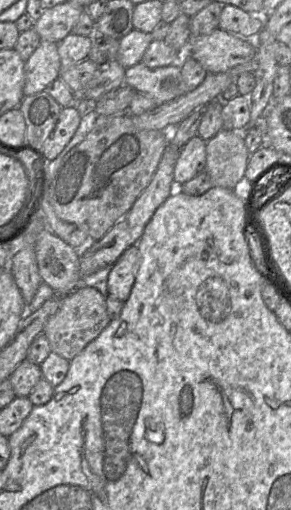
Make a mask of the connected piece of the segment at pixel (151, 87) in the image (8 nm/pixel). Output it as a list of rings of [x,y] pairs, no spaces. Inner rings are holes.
[[[142,62],[126,68],[125,84],[137,93],[150,95],[157,105],[169,102],[187,91],[179,63],[149,68]]]

